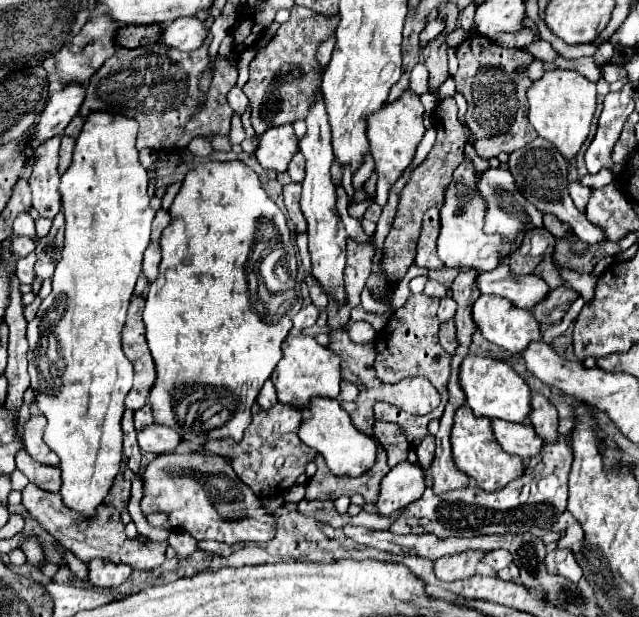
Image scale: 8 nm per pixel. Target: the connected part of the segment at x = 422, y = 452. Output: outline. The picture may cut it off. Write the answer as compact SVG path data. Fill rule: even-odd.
M426 435L424 441L422 441L422 445L418 445L418 451L416 451L416 453L418 453L418 465L420 465L424 471L428 471L430 465L432 465L434 449L436 449L436 441L434 441L432 435Z

